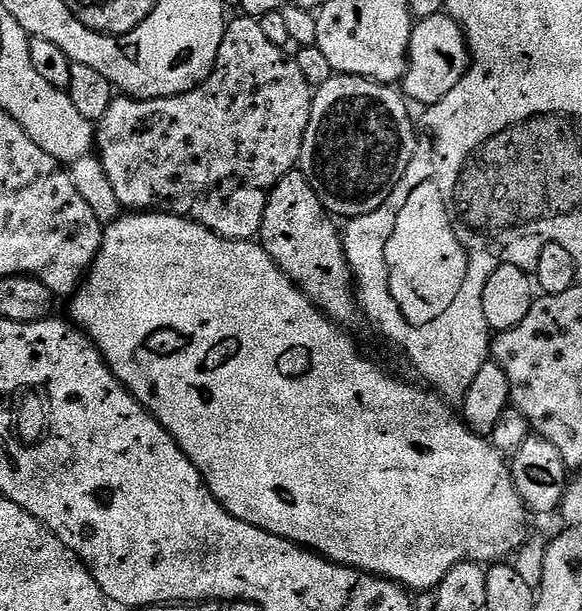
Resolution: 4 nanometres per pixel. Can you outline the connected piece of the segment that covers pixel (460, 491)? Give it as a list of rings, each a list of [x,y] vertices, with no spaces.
[[[142,211],[140,213],[125,213],[114,223],[108,224],[104,228],[101,236],[101,248],[97,256],[93,259],[93,265],[85,273],[85,278],[73,292],[69,303],[68,318],[76,326],[82,328],[89,340],[97,348],[97,352],[105,359],[105,364],[111,369],[111,373],[121,382],[128,391],[171,433],[171,437],[183,449],[183,453],[191,461],[194,472],[200,475],[202,483],[207,485],[207,489],[227,509],[231,517],[239,521],[247,521],[247,525],[255,525],[275,537],[283,537],[292,543],[300,543],[302,547],[307,547],[311,551],[322,555],[324,559],[330,559],[333,563],[338,563],[344,567],[354,567],[356,571],[366,575],[375,575],[383,579],[390,579],[392,583],[400,583],[402,587],[413,593],[429,593],[441,584],[443,577],[455,565],[460,563],[480,563],[482,565],[492,565],[506,557],[512,556],[521,547],[531,531],[531,515],[525,506],[525,502],[519,497],[519,493],[513,484],[513,472],[506,456],[493,448],[492,442],[484,435],[476,435],[470,427],[464,423],[462,416],[457,415],[452,406],[446,403],[436,391],[428,386],[420,385],[416,387],[413,383],[408,383],[405,379],[396,379],[389,371],[384,371],[373,359],[368,359],[363,352],[357,351],[357,343],[348,335],[344,326],[333,322],[329,316],[324,315],[306,295],[301,292],[301,288],[294,285],[292,279],[286,277],[281,272],[279,265],[261,246],[260,242],[248,239],[225,239],[222,235],[217,235],[211,229],[199,225],[190,219],[184,219],[178,215],[167,215],[164,211]]]

